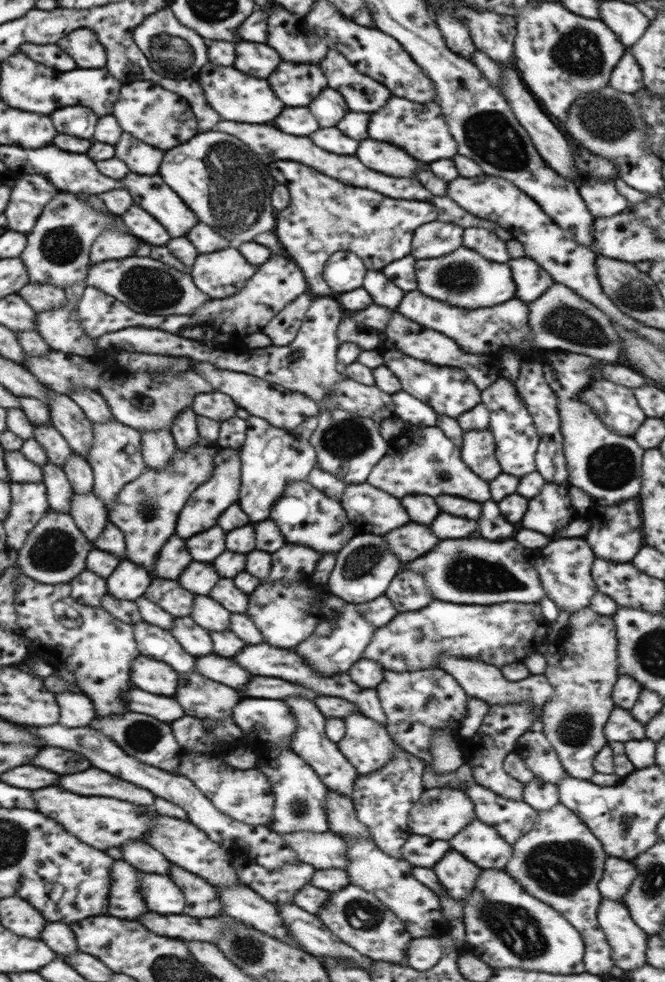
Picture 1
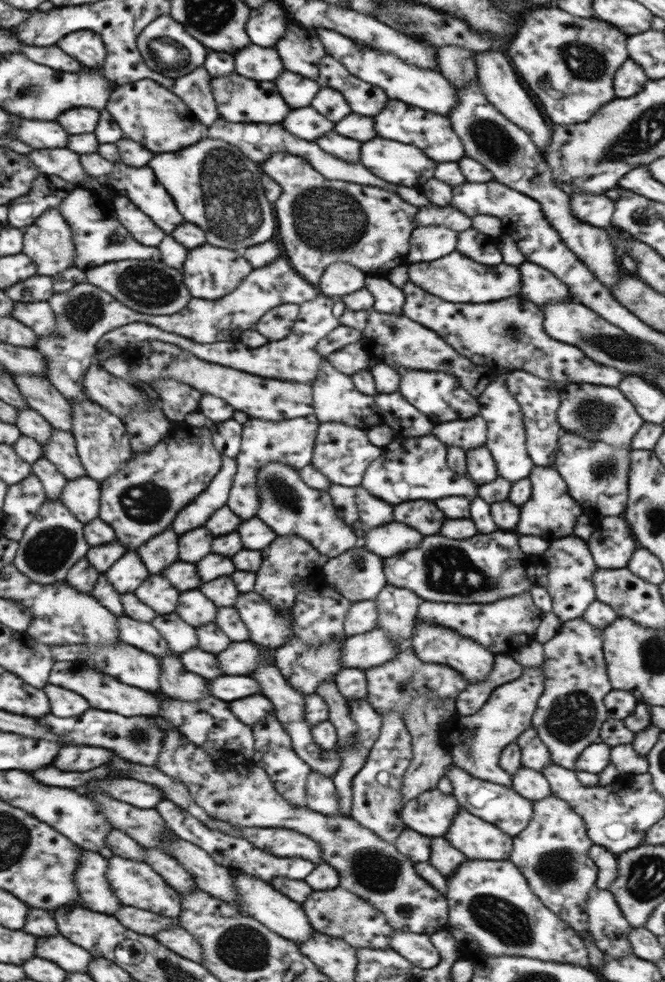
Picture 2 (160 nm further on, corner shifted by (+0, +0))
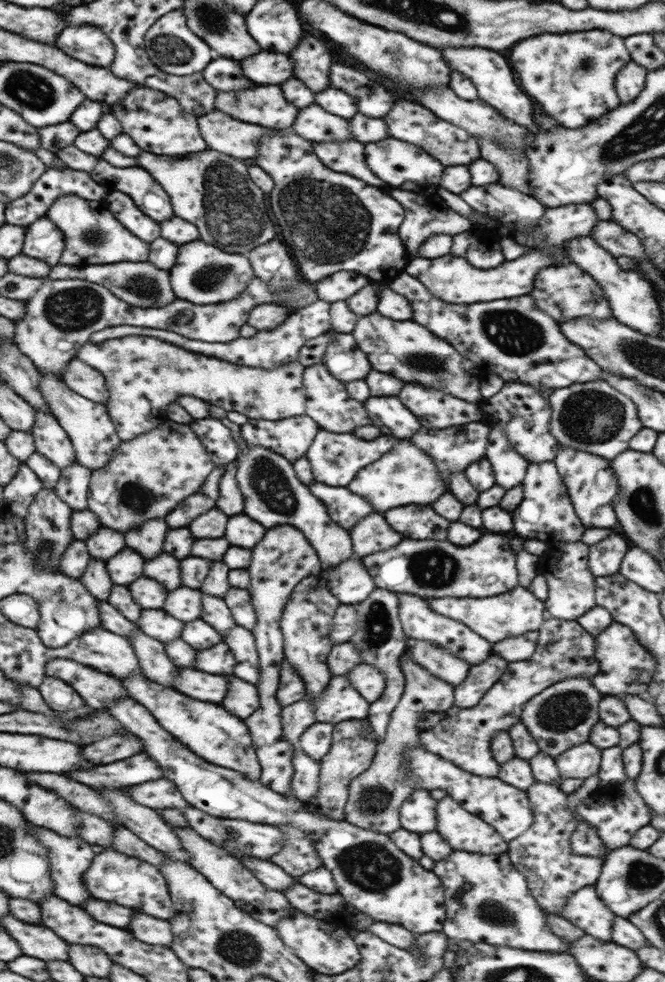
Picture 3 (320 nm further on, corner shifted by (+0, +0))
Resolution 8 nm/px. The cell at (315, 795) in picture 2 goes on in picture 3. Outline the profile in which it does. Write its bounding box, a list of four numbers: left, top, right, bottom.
[291,747,319,803]

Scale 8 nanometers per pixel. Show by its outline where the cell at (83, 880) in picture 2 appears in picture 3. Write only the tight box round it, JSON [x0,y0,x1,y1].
[34,825,95,906]

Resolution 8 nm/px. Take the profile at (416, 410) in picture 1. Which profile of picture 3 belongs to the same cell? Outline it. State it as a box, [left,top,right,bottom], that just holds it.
[363,396,422,439]

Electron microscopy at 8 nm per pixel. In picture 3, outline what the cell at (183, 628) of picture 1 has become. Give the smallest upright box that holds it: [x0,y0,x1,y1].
[135,609,184,644]

